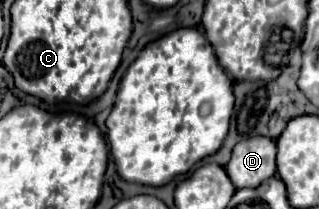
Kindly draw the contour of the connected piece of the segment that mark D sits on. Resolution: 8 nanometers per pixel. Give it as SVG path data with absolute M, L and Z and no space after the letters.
M252 136L234 146L226 172L236 188L258 186L276 174L276 142L266 136Z

